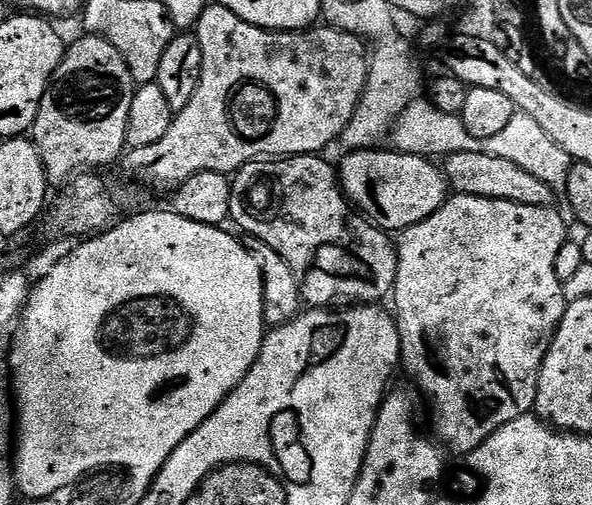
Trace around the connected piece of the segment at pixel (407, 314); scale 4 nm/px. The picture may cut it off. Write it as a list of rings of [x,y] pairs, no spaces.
[[[453,193],[442,204],[442,208],[426,216],[426,220],[399,231],[394,242],[398,272],[396,283],[392,286],[390,302],[396,305],[394,317],[400,337],[402,370],[416,381],[417,388],[428,397],[428,402],[432,405],[432,426],[437,434],[435,437],[449,451],[452,449],[456,454],[467,456],[478,449],[491,434],[498,432],[498,428],[510,424],[510,420],[518,420],[535,411],[540,369],[569,303],[564,299],[564,283],[558,280],[554,272],[554,260],[558,260],[558,248],[562,248],[562,244],[569,241],[569,238],[568,226],[564,223],[563,216],[552,206],[531,206],[510,200],[494,200],[458,193]]]

